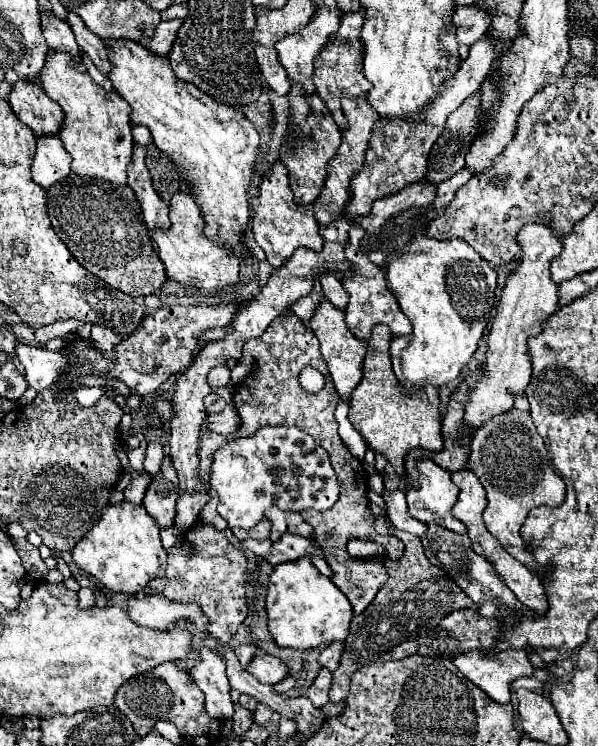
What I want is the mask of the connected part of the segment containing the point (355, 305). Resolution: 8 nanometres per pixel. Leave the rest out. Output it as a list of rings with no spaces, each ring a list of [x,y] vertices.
[[[354,224],[348,234],[350,234],[350,238],[348,238],[348,244],[344,246],[344,254],[346,254],[346,260],[350,262],[352,270],[344,272],[344,278],[342,278],[342,284],[344,284],[344,288],[346,288],[348,296],[350,296],[348,306],[346,306],[346,324],[364,342],[370,338],[372,326],[376,326],[380,322],[386,324],[392,330],[392,334],[408,334],[408,332],[412,332],[412,324],[408,322],[406,314],[400,310],[400,304],[396,302],[394,294],[386,286],[382,268],[372,264],[370,258],[360,250],[360,240],[364,236],[364,230],[358,224]]]

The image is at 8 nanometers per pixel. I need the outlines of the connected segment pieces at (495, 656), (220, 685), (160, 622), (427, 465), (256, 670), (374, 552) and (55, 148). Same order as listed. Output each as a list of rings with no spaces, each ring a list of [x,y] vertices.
[[[508,648],[504,652],[468,652],[454,658],[456,668],[484,690],[494,702],[510,702],[510,684],[520,676],[532,676],[534,668],[526,650]]]
[[[200,648],[200,658],[196,666],[190,670],[192,680],[206,696],[206,712],[214,718],[228,720],[234,714],[230,700],[230,682],[226,676],[224,660],[210,648]]]
[[[152,594],[144,598],[130,598],[128,616],[136,624],[152,628],[152,630],[168,630],[168,624],[176,620],[188,620],[200,632],[208,632],[208,618],[200,610],[200,606],[174,602],[160,594]]]
[[[418,460],[416,468],[418,468],[418,488],[412,488],[406,492],[410,514],[424,524],[438,524],[452,532],[466,534],[466,526],[452,516],[452,506],[456,504],[456,498],[458,498],[458,486],[450,480],[450,472],[444,472],[432,460]]]
[[[270,654],[264,656],[256,656],[252,658],[252,662],[248,664],[248,672],[256,678],[260,678],[260,682],[268,682],[268,684],[278,684],[288,676],[288,666]]]
[[[350,538],[348,540],[348,554],[354,560],[374,560],[374,558],[382,558],[386,554],[386,550],[384,550],[384,546],[380,546],[376,542]]]
[[[58,134],[36,138],[36,156],[32,162],[32,180],[42,188],[56,184],[70,172],[70,156],[64,150]]]

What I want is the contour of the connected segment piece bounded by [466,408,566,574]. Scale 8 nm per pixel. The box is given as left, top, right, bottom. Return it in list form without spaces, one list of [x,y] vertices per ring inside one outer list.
[[[510,408],[508,412],[492,416],[488,422],[484,422],[484,426],[476,428],[466,468],[478,476],[486,490],[488,496],[488,506],[484,510],[486,528],[500,540],[508,554],[512,554],[530,570],[544,574],[544,568],[538,568],[536,560],[526,548],[526,542],[522,542],[520,528],[532,508],[560,506],[564,502],[566,484],[552,470],[548,450],[544,446],[544,440],[536,432],[530,412]]]

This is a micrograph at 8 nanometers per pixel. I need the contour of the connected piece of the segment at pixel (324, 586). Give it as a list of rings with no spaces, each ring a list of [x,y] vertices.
[[[308,556],[278,564],[270,574],[266,594],[268,630],[276,644],[282,648],[308,650],[330,642],[344,642],[350,622],[354,618],[348,598],[334,586],[334,582],[322,576]]]

